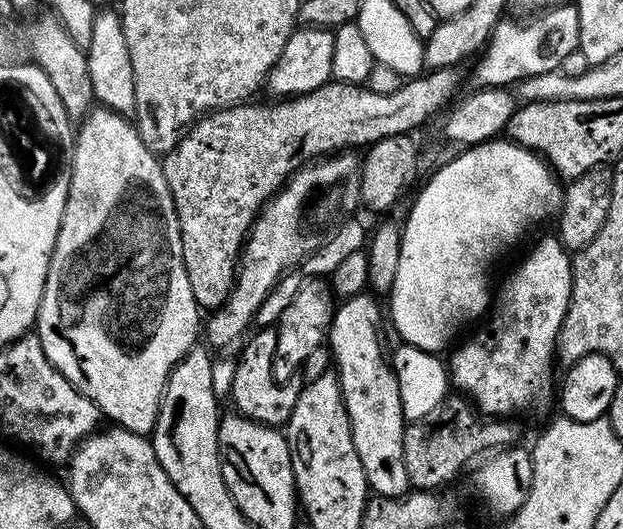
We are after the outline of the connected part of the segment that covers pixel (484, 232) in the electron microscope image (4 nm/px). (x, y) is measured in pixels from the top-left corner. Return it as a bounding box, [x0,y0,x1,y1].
[367,141,563,353]

